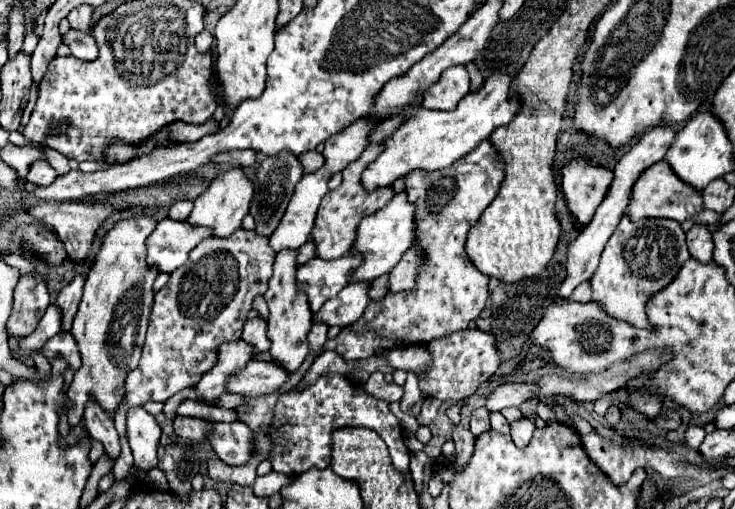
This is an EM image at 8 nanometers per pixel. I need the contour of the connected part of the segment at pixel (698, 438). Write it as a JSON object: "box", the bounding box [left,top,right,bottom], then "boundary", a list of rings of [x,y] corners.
{"box":[685,425,706,450],"boundary":[[[690,425],[685,431],[685,444],[697,450],[706,436],[704,428]]]}

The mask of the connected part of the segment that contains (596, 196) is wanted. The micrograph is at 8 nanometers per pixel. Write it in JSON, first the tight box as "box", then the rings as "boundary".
{"box":[562,156,614,224],"boundary":[[[576,156],[576,158],[572,158],[572,162],[568,162],[562,168],[562,194],[566,196],[568,208],[578,224],[588,224],[592,220],[596,208],[600,206],[600,202],[604,200],[604,196],[608,192],[612,178],[614,178],[612,170],[594,164],[588,156]]]}

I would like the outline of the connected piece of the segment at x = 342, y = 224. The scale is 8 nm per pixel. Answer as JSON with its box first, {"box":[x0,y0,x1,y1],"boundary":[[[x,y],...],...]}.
{"box":[312,142,394,260],"boundary":[[[384,142],[380,144],[370,144],[366,150],[364,150],[364,156],[360,156],[358,160],[354,160],[352,164],[348,164],[344,168],[344,182],[336,188],[336,190],[330,190],[320,208],[318,208],[318,216],[316,216],[316,222],[314,222],[314,230],[312,230],[312,240],[316,242],[316,256],[318,258],[324,258],[324,260],[334,260],[334,258],[340,258],[344,254],[348,254],[354,246],[354,240],[356,240],[356,230],[358,230],[358,224],[364,216],[380,210],[384,204],[388,204],[388,200],[392,200],[394,196],[394,188],[388,186],[388,188],[376,188],[372,192],[368,192],[364,186],[362,186],[362,172],[368,164],[372,164],[372,160],[376,160],[376,156],[384,152]]]}

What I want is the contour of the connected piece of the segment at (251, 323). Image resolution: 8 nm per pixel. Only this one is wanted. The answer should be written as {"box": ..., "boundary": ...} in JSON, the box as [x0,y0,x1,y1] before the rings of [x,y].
{"box":[242,316,271,355],"boundary":[[[262,316],[246,320],[242,338],[254,346],[255,355],[258,352],[266,352],[270,349],[271,342],[268,339],[268,326],[266,326],[266,320]]]}

